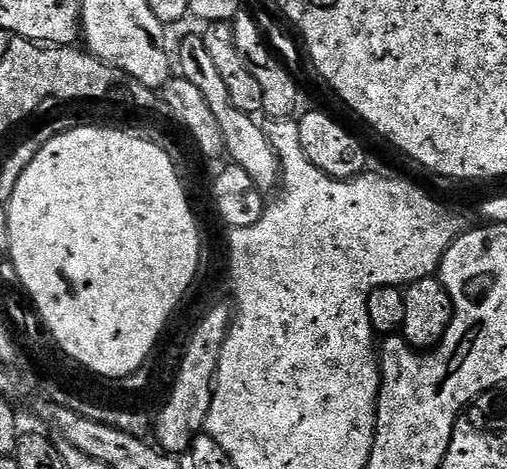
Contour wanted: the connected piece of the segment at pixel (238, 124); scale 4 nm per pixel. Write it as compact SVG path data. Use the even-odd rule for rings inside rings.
M201 33L190 34L179 44L178 54L176 50L176 66L177 69L178 66L182 69L179 70L181 77L192 80L192 84L196 84L196 88L200 88L204 100L208 100L208 108L212 108L212 113L216 116L216 124L220 124L220 132L224 132L224 144L229 161L233 165L244 168L244 172L248 172L248 176L252 176L252 180L258 185L259 190L263 192L277 191L282 180L280 160L276 156L268 136L256 121L255 115L240 112L240 108L236 108L236 104L232 104L224 79L220 77L220 72L212 60L208 48L204 48Z

